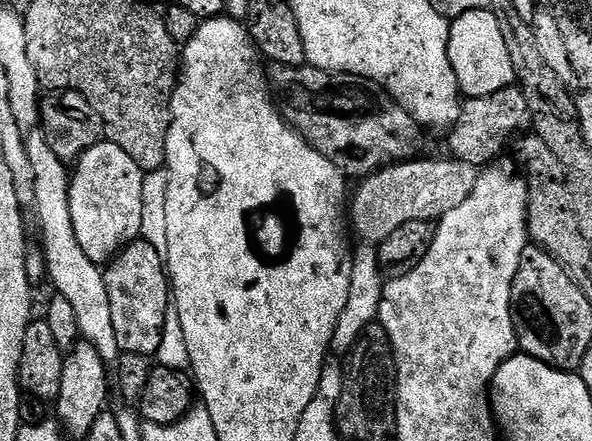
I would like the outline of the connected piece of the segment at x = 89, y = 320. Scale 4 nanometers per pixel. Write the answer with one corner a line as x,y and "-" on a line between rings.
36,128
24,139
26,156
30,156
30,168
34,172
34,204
31,209
36,213
40,225
39,249
44,255
44,269
47,281
52,281
52,290
64,297
74,308
78,320
78,334
89,342
104,359
105,363
115,363
120,357
118,340
114,336
114,322
110,317
110,298
106,296
104,270
82,252
78,236
74,236
74,220
70,220
70,170
65,162
54,156
50,144
46,144
44,131

